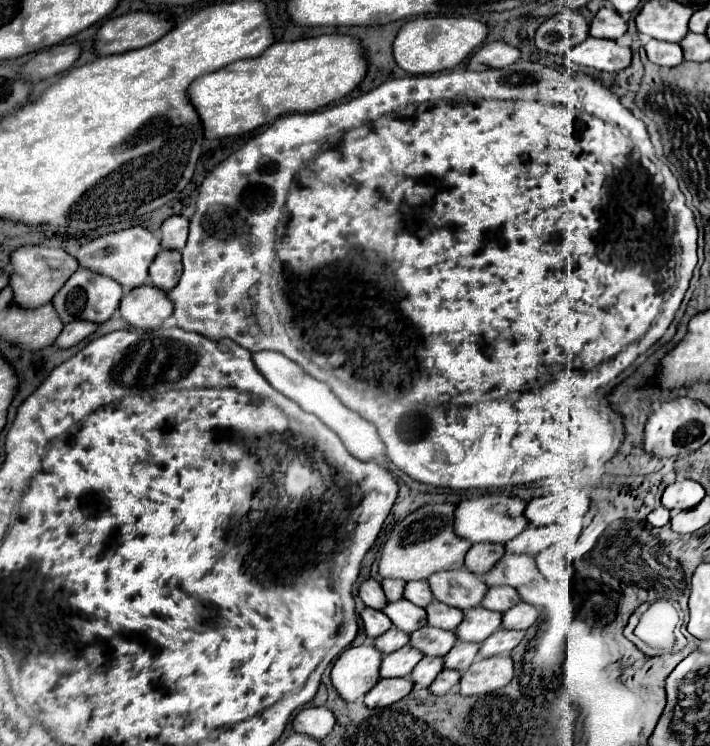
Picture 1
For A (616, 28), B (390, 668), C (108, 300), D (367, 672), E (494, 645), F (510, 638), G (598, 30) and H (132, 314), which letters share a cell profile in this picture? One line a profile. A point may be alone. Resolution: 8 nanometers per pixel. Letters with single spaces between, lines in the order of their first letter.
A G
B
C
D
E F
H

